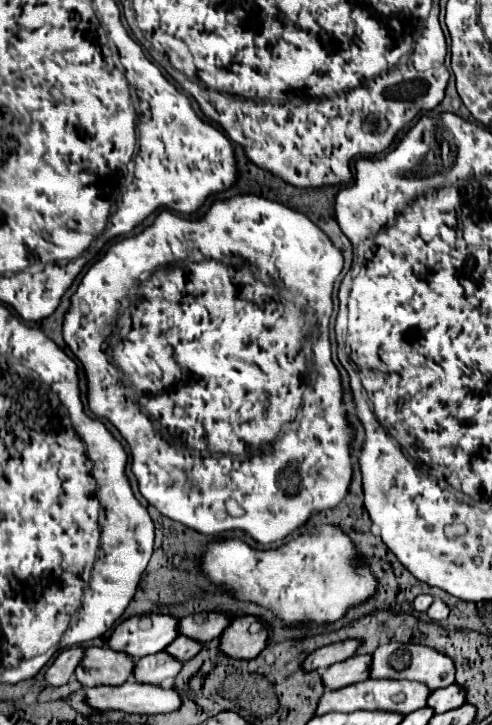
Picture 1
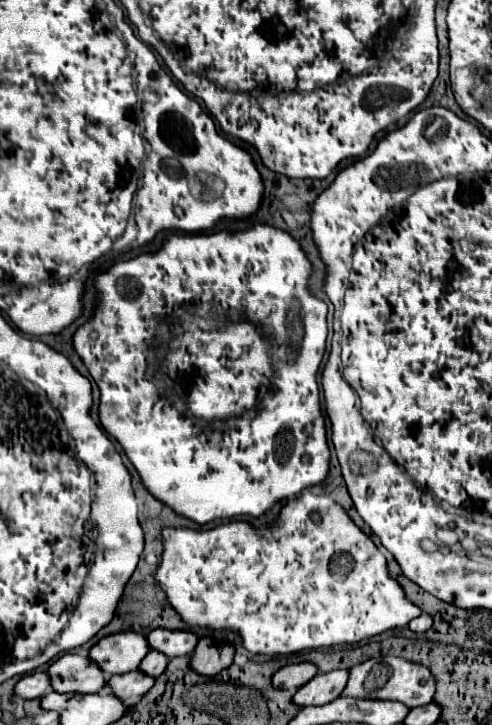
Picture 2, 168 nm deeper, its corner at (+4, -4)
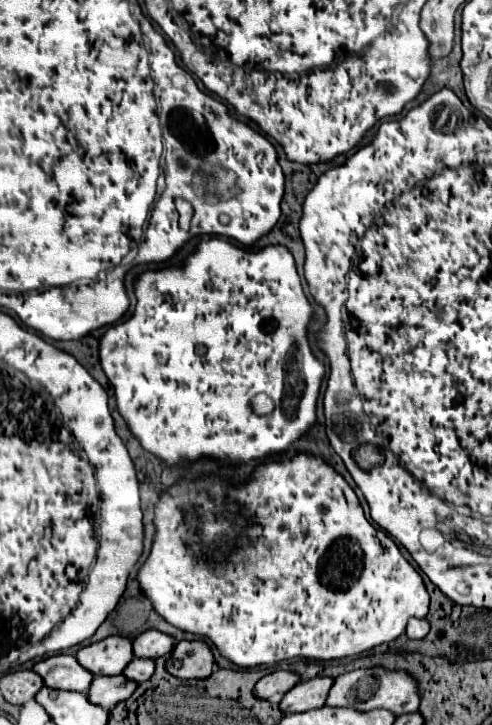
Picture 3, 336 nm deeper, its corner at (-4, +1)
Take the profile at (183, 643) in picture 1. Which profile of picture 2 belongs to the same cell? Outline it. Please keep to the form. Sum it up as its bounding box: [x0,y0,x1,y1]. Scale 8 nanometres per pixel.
[140,650,170,678]

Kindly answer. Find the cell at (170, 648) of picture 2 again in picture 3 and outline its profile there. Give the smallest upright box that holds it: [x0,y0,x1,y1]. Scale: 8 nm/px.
[132,631,174,659]

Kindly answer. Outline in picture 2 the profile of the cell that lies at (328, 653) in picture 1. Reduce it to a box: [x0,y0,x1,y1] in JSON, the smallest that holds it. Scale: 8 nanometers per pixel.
[272,662,318,690]

